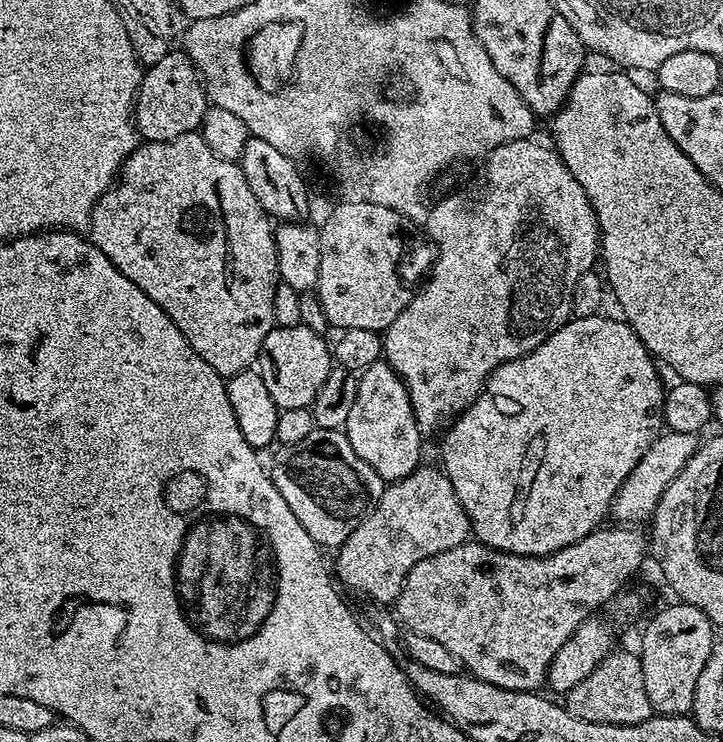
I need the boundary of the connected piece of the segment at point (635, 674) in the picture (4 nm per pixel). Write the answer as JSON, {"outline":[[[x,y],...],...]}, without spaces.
{"outline":[[[635,651],[609,652],[592,673],[566,693],[566,707],[572,715],[595,724],[637,724],[649,720],[654,713],[650,698],[646,698],[646,681],[642,678],[639,655]]]}

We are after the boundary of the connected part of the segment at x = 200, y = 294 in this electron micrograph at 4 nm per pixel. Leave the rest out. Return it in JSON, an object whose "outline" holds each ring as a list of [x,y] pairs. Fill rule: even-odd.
{"outline":[[[199,131],[188,132],[185,136],[179,136],[170,142],[149,140],[137,143],[135,150],[120,165],[118,179],[92,207],[90,239],[94,246],[98,246],[98,250],[102,250],[102,254],[106,254],[106,258],[110,258],[110,262],[114,262],[118,271],[126,274],[126,278],[130,278],[130,282],[134,282],[134,286],[138,286],[138,290],[142,290],[142,294],[150,298],[150,302],[158,302],[158,306],[162,306],[170,322],[174,322],[174,326],[182,330],[188,345],[202,358],[206,358],[206,362],[210,362],[210,366],[214,366],[214,370],[218,370],[220,376],[225,378],[233,376],[253,367],[259,361],[262,342],[266,342],[266,334],[270,334],[270,330],[276,327],[273,302],[280,271],[276,253],[274,220],[268,215],[262,202],[254,198],[254,193],[250,190],[249,183],[246,182],[246,174],[242,174],[239,163],[226,158],[218,158],[218,154],[214,154],[214,150],[206,146]]]}

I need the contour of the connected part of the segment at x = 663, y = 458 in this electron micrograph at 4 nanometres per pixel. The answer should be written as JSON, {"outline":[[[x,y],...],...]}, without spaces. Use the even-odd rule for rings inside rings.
{"outline":[[[665,431],[657,436],[656,441],[646,450],[646,454],[642,454],[642,458],[636,463],[634,470],[626,478],[626,482],[622,482],[618,494],[612,500],[611,515],[613,517],[616,515],[620,519],[617,521],[627,522],[632,526],[647,521],[658,506],[668,484],[674,478],[678,478],[682,466],[686,466],[686,462],[690,462],[697,447],[697,434],[678,434],[677,432]]]}

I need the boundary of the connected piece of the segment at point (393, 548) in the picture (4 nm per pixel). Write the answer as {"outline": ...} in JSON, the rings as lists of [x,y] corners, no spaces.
{"outline":[[[421,466],[385,487],[368,517],[340,544],[334,576],[345,589],[361,592],[381,606],[392,606],[404,588],[406,574],[422,558],[442,554],[471,536],[472,524],[448,477],[439,467]]]}

